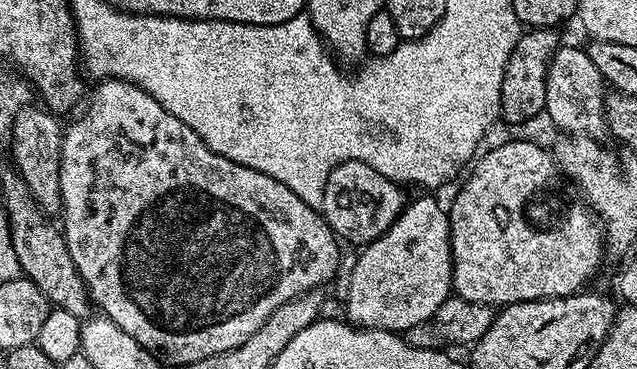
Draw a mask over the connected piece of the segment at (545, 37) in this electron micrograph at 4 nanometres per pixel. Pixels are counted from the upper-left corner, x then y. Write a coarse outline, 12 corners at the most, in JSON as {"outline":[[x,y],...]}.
{"outline":[[555,28],[521,32],[502,75],[503,124],[546,107]]}

